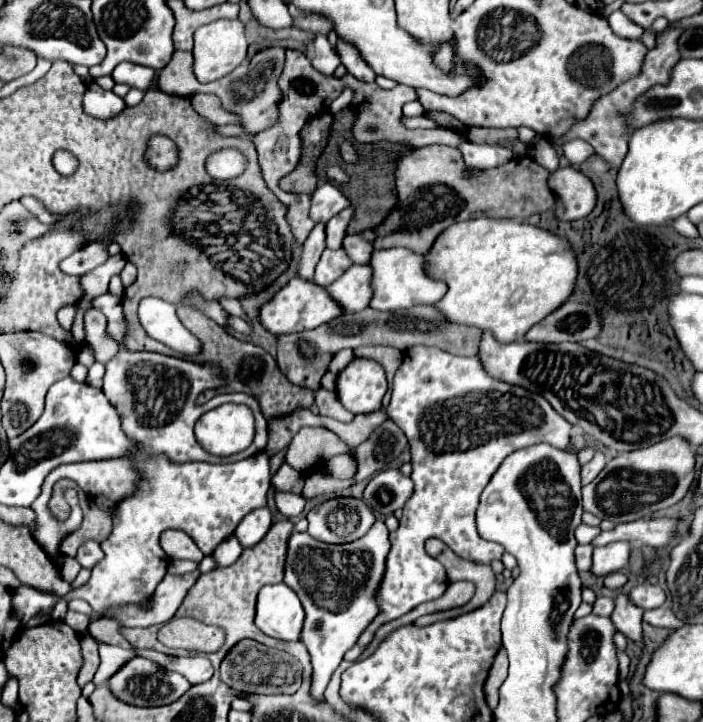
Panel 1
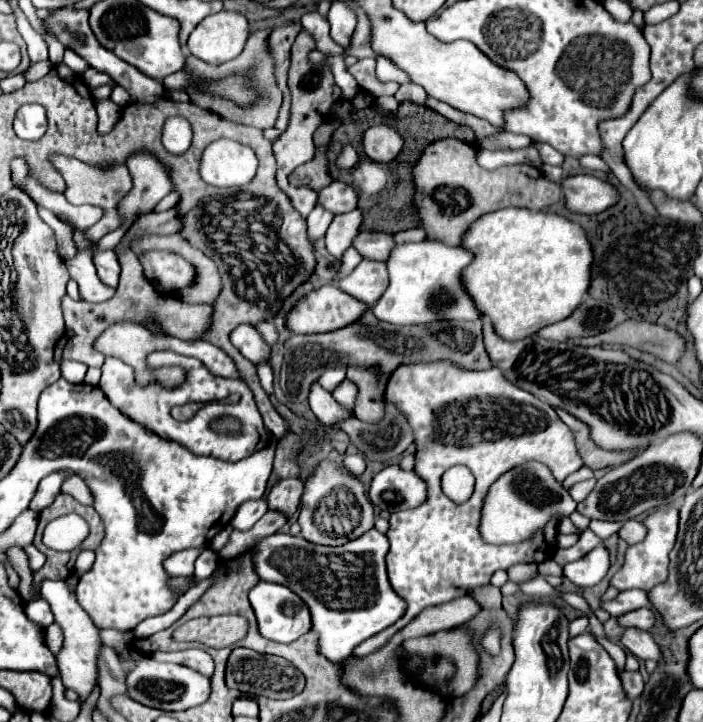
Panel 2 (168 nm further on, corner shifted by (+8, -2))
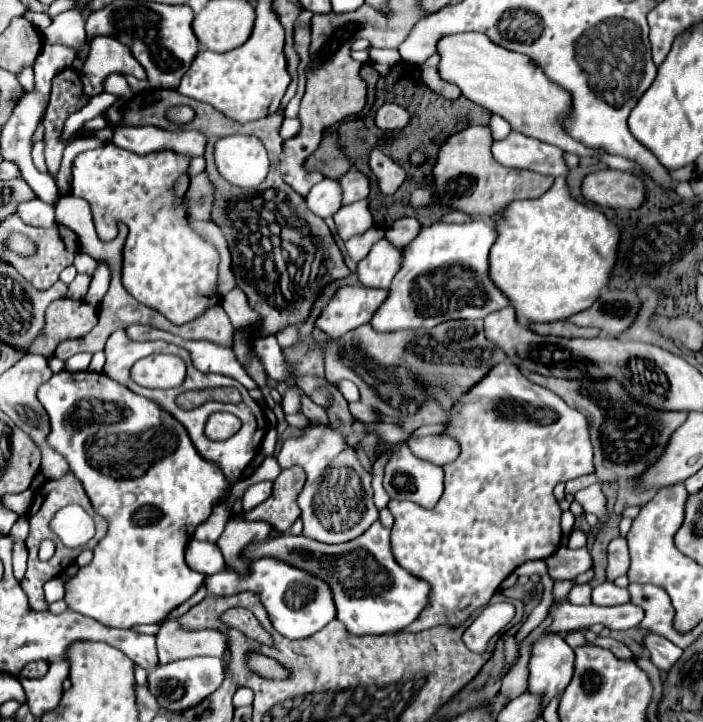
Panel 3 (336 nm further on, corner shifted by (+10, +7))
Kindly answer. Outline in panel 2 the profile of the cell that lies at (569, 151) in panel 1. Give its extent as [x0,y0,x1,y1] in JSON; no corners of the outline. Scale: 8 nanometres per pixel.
[581,154,609,172]

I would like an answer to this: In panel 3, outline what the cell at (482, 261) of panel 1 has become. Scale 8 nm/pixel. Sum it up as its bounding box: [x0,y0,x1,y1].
[489,177,619,323]

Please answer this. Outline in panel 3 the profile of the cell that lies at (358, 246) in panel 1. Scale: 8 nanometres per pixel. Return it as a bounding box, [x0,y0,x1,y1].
[385,217,419,247]

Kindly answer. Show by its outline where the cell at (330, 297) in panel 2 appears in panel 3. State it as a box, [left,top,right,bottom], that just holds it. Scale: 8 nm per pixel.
[315,285,385,337]

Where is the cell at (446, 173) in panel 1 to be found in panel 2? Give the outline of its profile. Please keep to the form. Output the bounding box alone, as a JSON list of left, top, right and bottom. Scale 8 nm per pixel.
[413,138,561,246]

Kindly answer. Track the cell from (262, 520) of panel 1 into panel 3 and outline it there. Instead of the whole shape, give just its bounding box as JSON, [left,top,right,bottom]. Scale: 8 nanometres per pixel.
[241,481,273,513]

